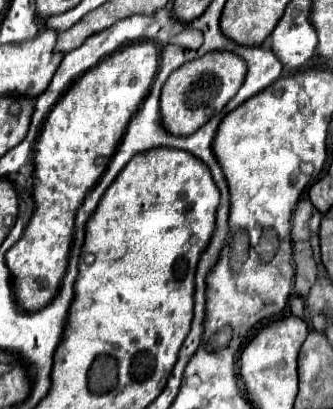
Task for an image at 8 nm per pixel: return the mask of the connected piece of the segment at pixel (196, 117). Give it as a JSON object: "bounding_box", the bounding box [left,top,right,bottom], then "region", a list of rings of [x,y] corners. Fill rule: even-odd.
{"bounding_box":[161,52,245,134],"region":[[[209,52],[179,66],[165,82],[161,92],[161,122],[169,134],[193,134],[199,130],[213,114],[221,112],[223,106],[241,88],[245,78],[245,60],[233,56],[231,52]]]}

